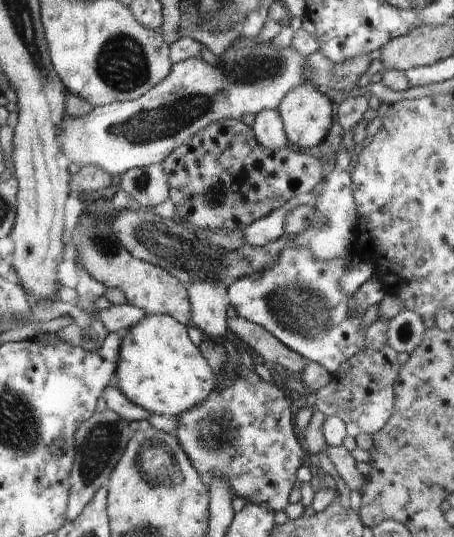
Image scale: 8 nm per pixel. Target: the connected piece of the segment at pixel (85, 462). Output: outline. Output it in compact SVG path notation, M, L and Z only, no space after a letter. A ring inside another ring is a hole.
M109 408L102 413L94 413L88 421L84 421L78 427L76 435L74 435L76 453L69 478L70 493L68 493L68 502L66 503L66 521L76 521L78 515L84 511L84 507L92 501L96 491L102 485L108 484L110 475L119 464L120 457L122 457L132 433L128 421L120 415L116 415Z

